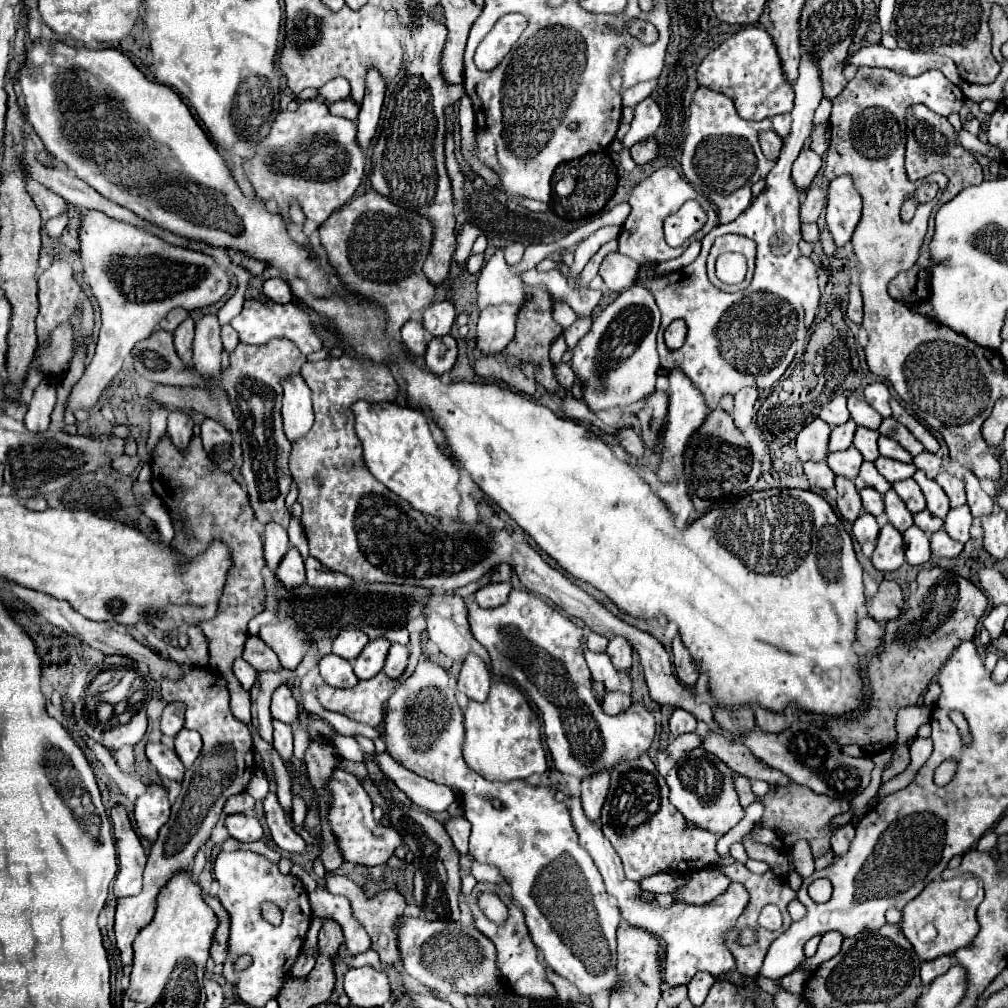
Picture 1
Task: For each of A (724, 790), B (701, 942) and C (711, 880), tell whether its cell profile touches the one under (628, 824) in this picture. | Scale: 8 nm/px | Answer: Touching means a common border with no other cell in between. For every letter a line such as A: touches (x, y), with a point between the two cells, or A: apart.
A: touches (672, 802)
B: touches (615, 852)
C: touches (704, 869)

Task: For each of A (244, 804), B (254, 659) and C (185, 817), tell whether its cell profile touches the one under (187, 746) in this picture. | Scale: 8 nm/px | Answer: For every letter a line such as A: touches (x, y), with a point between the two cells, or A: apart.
A: apart
B: apart
C: touches (201, 743)

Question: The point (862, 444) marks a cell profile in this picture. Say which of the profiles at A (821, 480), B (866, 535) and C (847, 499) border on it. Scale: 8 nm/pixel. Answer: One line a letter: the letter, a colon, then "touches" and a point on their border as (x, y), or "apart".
A: apart
B: apart
C: apart

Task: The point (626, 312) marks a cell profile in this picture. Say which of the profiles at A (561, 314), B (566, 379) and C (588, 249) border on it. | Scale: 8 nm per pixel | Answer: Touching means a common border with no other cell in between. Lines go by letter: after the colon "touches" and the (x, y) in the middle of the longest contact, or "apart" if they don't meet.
A: apart
B: touches (572, 369)
C: apart

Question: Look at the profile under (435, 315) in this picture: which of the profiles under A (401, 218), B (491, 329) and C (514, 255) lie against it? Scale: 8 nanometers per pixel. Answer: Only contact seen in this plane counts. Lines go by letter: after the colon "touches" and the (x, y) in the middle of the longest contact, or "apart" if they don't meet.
A: touches (426, 308)
B: apart
C: apart

